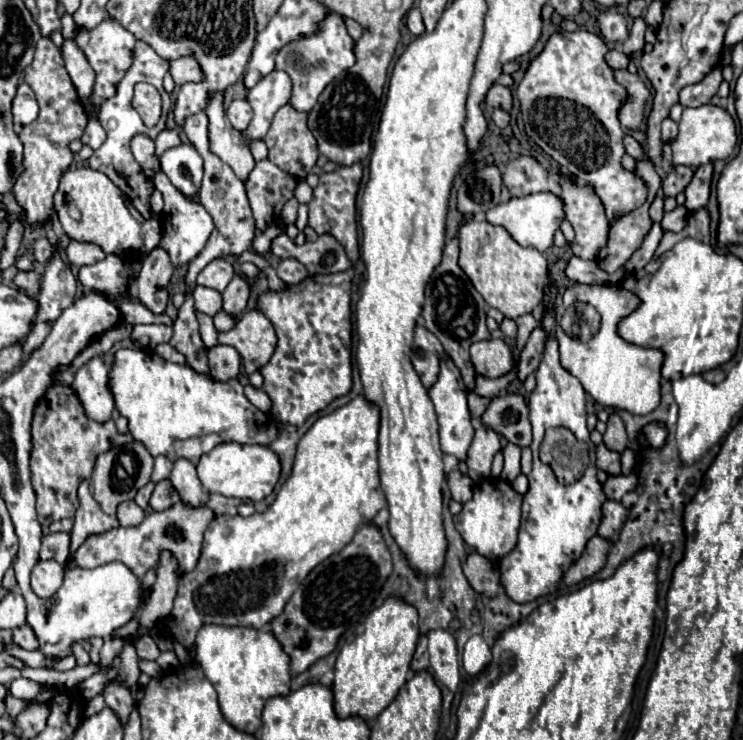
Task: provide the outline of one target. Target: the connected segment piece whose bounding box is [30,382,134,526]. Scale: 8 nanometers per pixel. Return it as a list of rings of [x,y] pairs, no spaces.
[[[54,382],[38,400],[32,422],[32,454],[30,472],[32,486],[36,490],[36,512],[42,526],[50,526],[54,520],[72,518],[78,508],[76,490],[84,478],[92,474],[96,456],[108,452],[108,448],[120,448],[132,442],[132,434],[120,434],[114,420],[96,422],[84,412],[84,406],[70,386]]]

